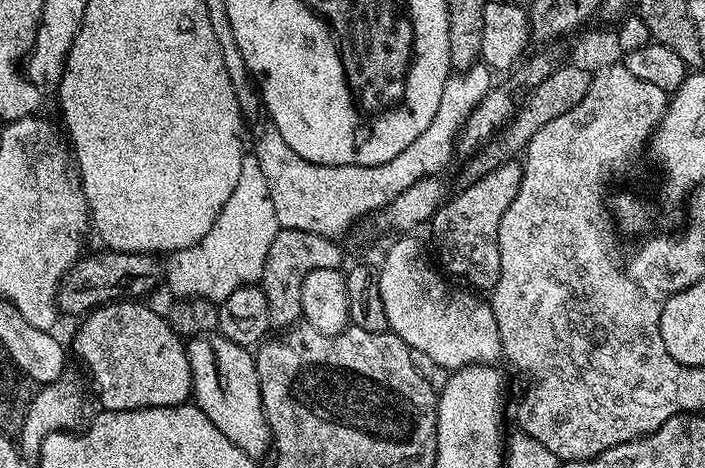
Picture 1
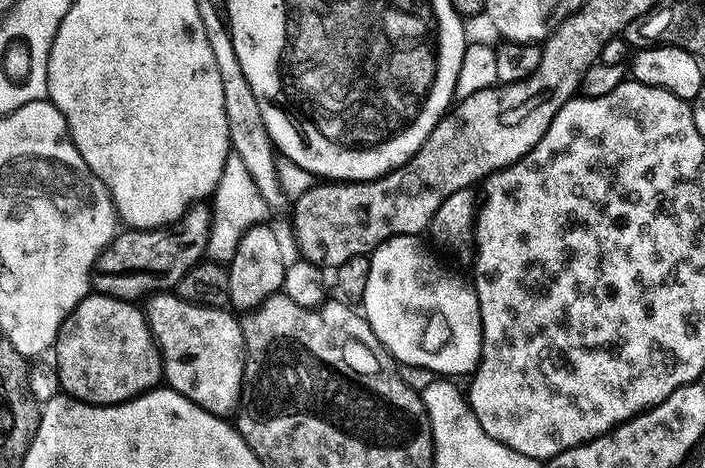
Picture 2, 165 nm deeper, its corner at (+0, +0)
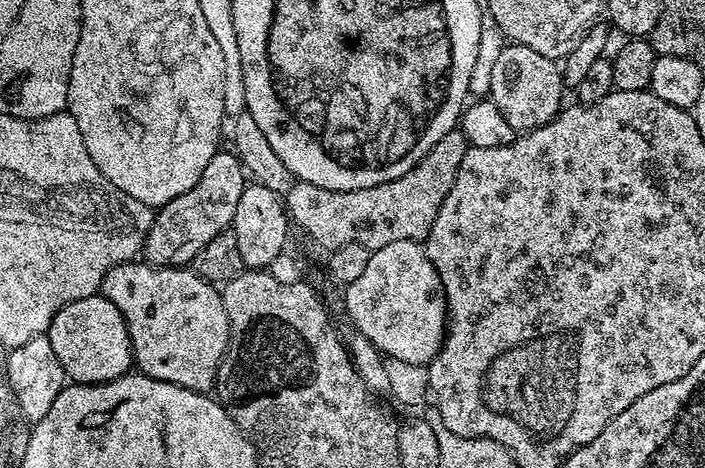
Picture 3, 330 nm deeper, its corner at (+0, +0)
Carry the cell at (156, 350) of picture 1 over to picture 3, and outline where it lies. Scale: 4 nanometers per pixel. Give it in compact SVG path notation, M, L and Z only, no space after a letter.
M103 294L70 302L54 314L47 333L50 347L62 362L65 377L73 384L108 384L133 371L132 343L126 322Z

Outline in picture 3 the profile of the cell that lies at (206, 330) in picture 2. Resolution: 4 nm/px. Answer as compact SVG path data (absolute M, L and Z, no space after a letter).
M129 262L114 266L108 271L102 294L114 302L114 306L118 306L130 334L132 359L143 375L205 394L215 389L218 366L228 345L226 306L217 285L208 283L188 266L156 268L147 262Z

